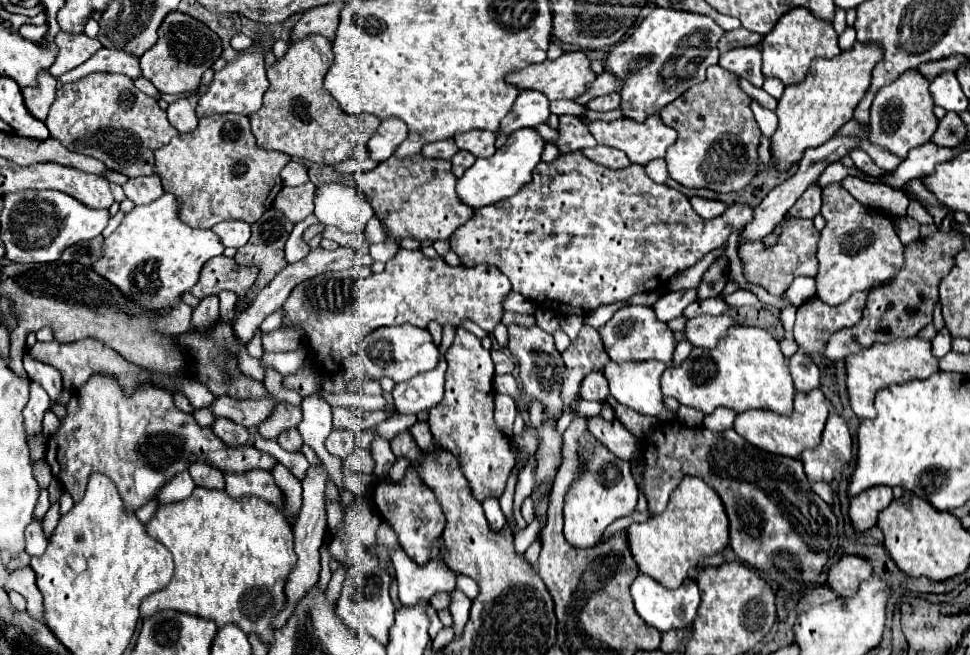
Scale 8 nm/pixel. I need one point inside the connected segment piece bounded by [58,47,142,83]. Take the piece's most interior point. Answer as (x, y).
(110, 60)

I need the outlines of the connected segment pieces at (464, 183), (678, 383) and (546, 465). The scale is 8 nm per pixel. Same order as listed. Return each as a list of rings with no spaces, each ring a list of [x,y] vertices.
[[[524,127],[520,131],[510,133],[508,141],[492,157],[476,159],[476,163],[460,177],[460,183],[456,189],[460,199],[470,207],[480,209],[484,205],[492,205],[492,203],[512,197],[514,193],[518,193],[522,185],[526,185],[532,179],[532,169],[542,161],[540,157],[542,157],[544,145],[546,141],[536,129]]]
[[[736,325],[728,331],[728,337],[722,339],[714,349],[694,347],[686,361],[682,361],[678,367],[668,367],[662,373],[662,393],[666,397],[676,397],[682,405],[696,407],[704,413],[712,413],[716,407],[730,407],[738,413],[748,409],[770,409],[778,415],[790,415],[796,389],[778,341],[764,329]]]
[[[544,423],[540,429],[542,443],[536,451],[538,457],[538,467],[536,467],[536,485],[542,483],[548,477],[556,475],[556,469],[560,467],[562,459],[562,437],[554,431],[556,423]]]

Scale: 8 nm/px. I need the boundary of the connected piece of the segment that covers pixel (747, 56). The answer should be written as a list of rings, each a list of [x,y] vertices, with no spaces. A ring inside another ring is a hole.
[[[740,47],[720,55],[720,67],[748,79],[752,85],[761,88],[764,83],[762,75],[762,57],[760,47]]]

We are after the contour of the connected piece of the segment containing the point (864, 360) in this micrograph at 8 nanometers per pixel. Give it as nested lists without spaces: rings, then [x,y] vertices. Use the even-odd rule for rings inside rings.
[[[922,337],[912,339],[896,339],[890,343],[874,343],[872,347],[864,349],[862,353],[850,355],[846,359],[846,373],[848,373],[848,393],[852,411],[860,419],[876,417],[874,411],[874,395],[878,389],[890,387],[894,383],[904,383],[908,379],[926,379],[938,371],[938,357],[932,355],[932,343]]]

